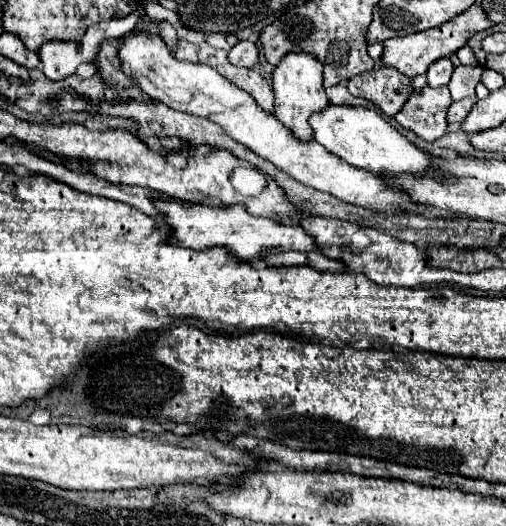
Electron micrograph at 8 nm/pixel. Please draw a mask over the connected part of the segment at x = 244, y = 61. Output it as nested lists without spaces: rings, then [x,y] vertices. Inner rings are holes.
[[[239,41],[229,51],[229,61],[237,67],[253,67],[259,61],[259,51],[251,41]]]

